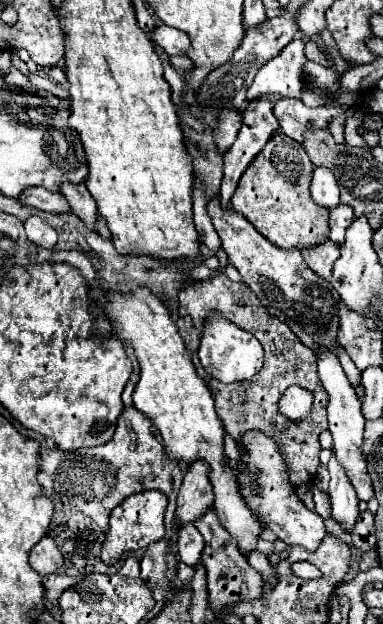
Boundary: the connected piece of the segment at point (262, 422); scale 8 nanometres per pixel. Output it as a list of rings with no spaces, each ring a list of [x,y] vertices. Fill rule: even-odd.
[[[220,269],[216,271],[216,277],[212,281],[202,281],[194,283],[194,287],[186,287],[180,291],[180,305],[178,305],[178,333],[184,339],[186,349],[190,351],[190,357],[196,365],[196,371],[202,375],[206,381],[208,389],[214,395],[216,401],[216,413],[224,423],[226,433],[242,447],[242,437],[248,431],[262,431],[266,437],[270,437],[280,455],[286,461],[288,469],[288,481],[292,487],[308,485],[316,479],[316,471],[320,465],[320,433],[328,429],[328,419],[326,419],[326,405],[328,405],[328,393],[320,385],[318,373],[316,373],[316,353],[310,351],[308,347],[300,345],[298,337],[278,319],[268,313],[260,305],[260,301],[254,297],[252,289],[248,289],[246,283],[234,283],[230,281]],[[212,311],[217,311],[240,329],[248,329],[264,347],[264,367],[248,381],[240,383],[230,383],[224,385],[216,381],[210,375],[202,375],[202,365],[198,361],[198,345],[202,337],[202,328],[204,321],[209,317]],[[292,387],[304,387],[314,395],[314,405],[312,411],[306,419],[302,421],[292,421],[286,419],[282,413],[278,413],[278,401],[282,393]]]

